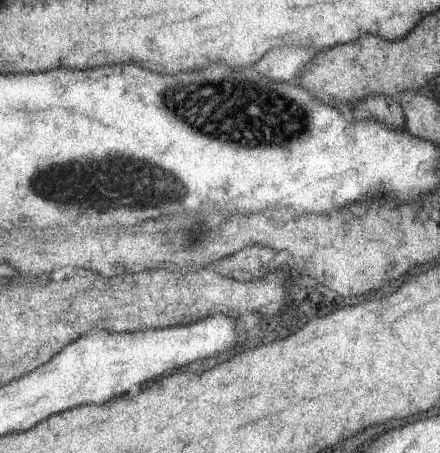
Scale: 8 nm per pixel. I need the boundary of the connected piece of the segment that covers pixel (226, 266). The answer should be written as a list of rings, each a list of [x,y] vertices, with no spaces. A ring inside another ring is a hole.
[[[248,246],[242,250],[238,250],[234,254],[225,256],[218,264],[218,273],[231,276],[232,272],[243,270],[254,274],[255,270],[268,270],[270,260],[276,256],[278,252],[270,246]]]

